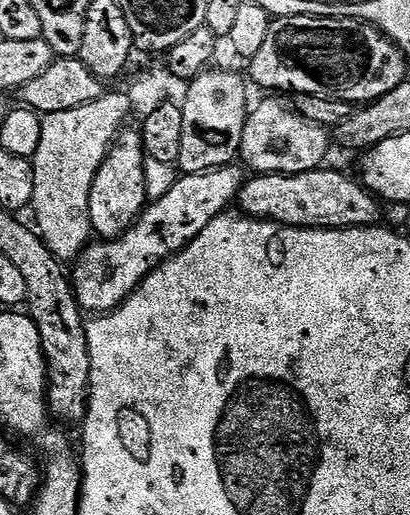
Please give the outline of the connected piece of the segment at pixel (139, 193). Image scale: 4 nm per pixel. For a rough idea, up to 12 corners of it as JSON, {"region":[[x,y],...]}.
{"region":[[120,131],[89,194],[96,237],[116,240],[149,203],[138,131]]}

